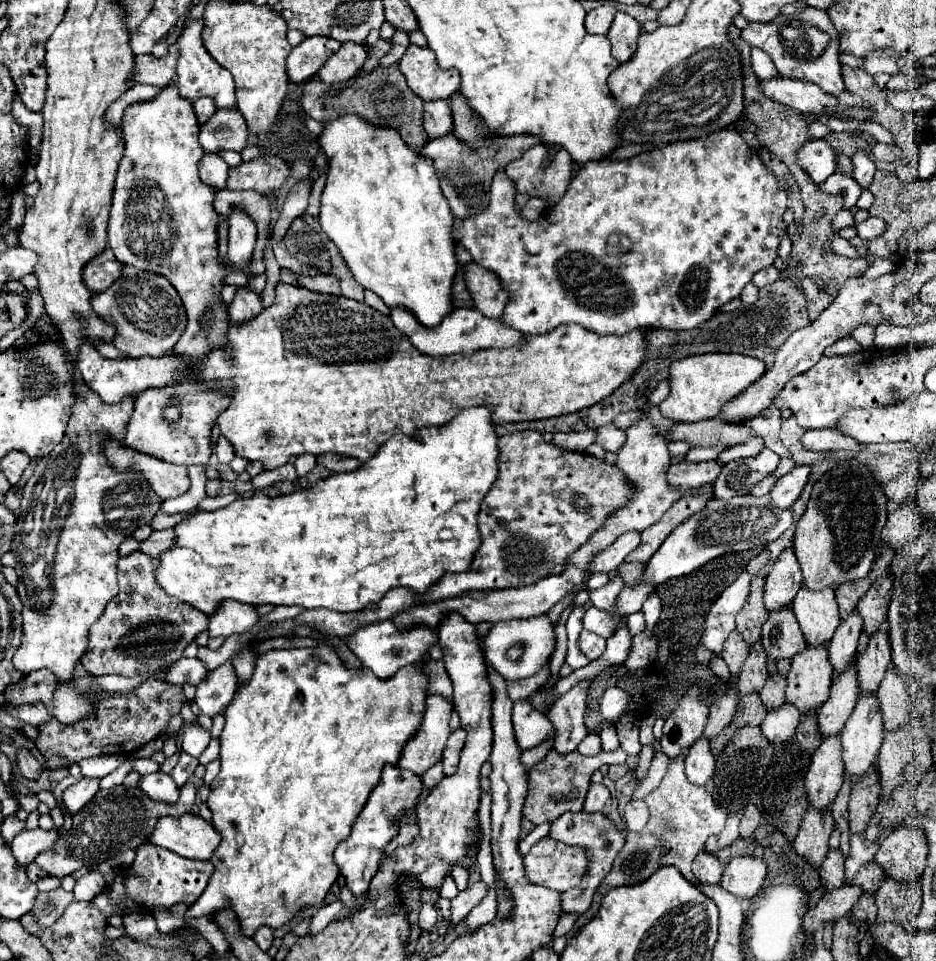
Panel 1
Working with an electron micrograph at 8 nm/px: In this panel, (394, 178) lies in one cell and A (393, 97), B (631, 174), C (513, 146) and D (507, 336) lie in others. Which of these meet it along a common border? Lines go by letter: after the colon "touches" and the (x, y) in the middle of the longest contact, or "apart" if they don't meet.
A: touches (376, 127)
B: touches (451, 231)
C: touches (439, 181)
D: touches (416, 316)

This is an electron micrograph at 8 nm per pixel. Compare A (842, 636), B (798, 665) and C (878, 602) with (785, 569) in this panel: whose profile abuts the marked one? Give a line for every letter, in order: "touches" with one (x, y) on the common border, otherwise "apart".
A: apart
B: apart
C: apart

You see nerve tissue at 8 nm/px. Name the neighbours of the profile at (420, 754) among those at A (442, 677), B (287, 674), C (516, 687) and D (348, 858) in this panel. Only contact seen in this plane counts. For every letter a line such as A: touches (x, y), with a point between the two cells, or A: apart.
A: touches (442, 697)
B: touches (416, 732)
C: apart
D: touches (408, 771)

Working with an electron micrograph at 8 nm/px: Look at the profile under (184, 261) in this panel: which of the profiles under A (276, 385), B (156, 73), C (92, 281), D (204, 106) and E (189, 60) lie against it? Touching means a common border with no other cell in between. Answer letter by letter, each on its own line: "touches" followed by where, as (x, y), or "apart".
A: touches (208, 352)
B: touches (167, 84)
C: touches (114, 254)
D: touches (194, 114)
E: touches (180, 94)

